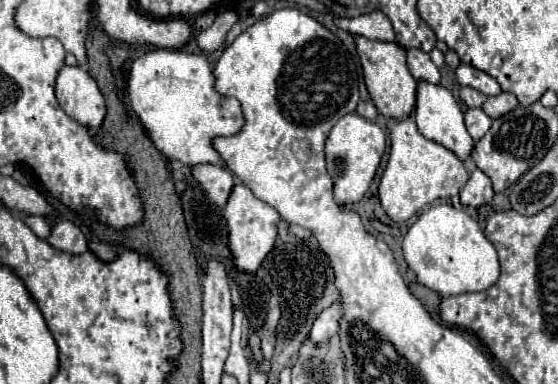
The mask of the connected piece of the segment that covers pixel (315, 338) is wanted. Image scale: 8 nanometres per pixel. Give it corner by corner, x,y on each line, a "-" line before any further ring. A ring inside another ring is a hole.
334,302
330,308
326,308
314,322
312,330
310,330
310,340
320,346
320,344
326,344
330,340
330,336
336,334
336,324
340,320
340,304

